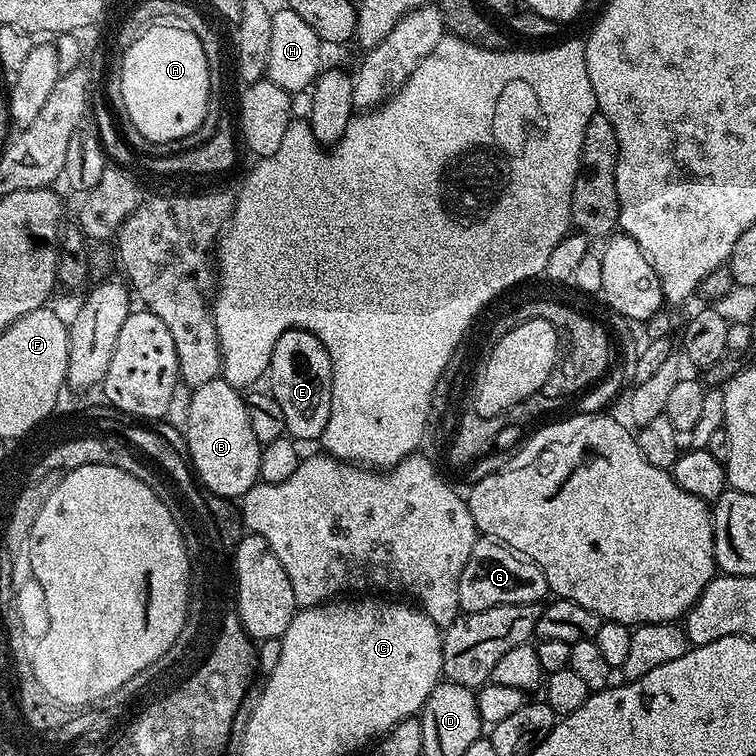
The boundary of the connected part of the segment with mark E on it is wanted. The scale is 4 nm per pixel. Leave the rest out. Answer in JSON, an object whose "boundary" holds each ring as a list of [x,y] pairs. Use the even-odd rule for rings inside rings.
{"boundary":[[[285,328],[274,342],[266,384],[282,409],[282,418],[286,418],[285,433],[297,442],[319,441],[332,413],[332,359],[326,354],[326,346],[306,330]]]}

